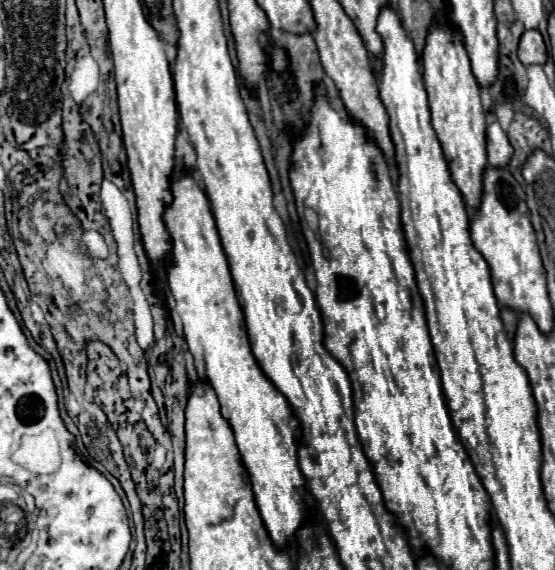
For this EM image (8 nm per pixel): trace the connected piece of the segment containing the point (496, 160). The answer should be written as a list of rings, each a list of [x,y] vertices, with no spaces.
[[[498,122],[488,126],[488,162],[494,168],[506,168],[512,158],[512,146],[508,142],[506,132],[500,128]]]

